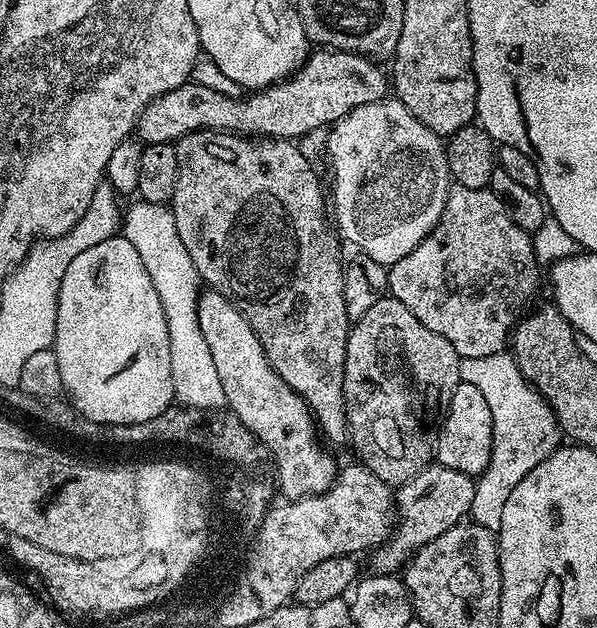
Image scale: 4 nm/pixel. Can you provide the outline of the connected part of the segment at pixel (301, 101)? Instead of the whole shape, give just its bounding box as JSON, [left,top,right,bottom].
[137,47,389,144]

